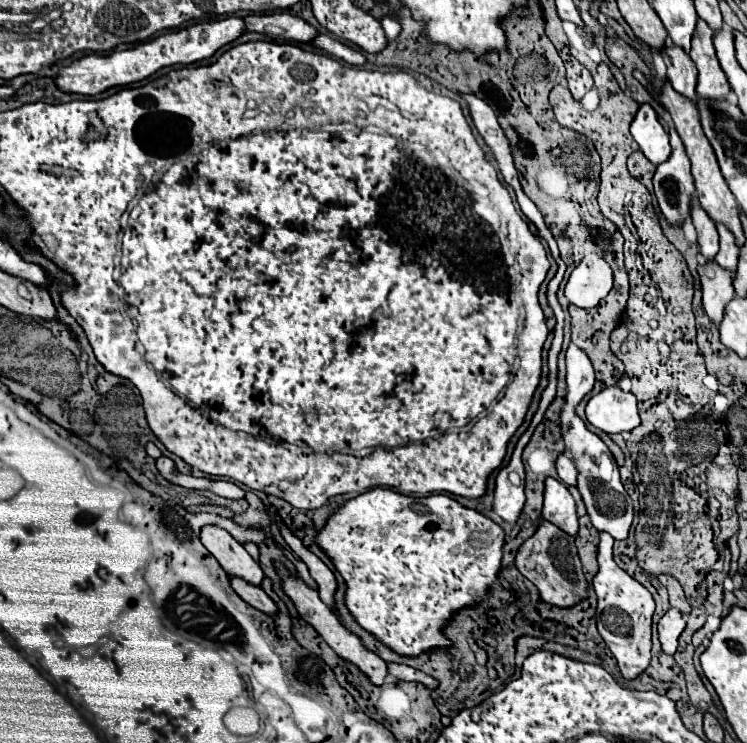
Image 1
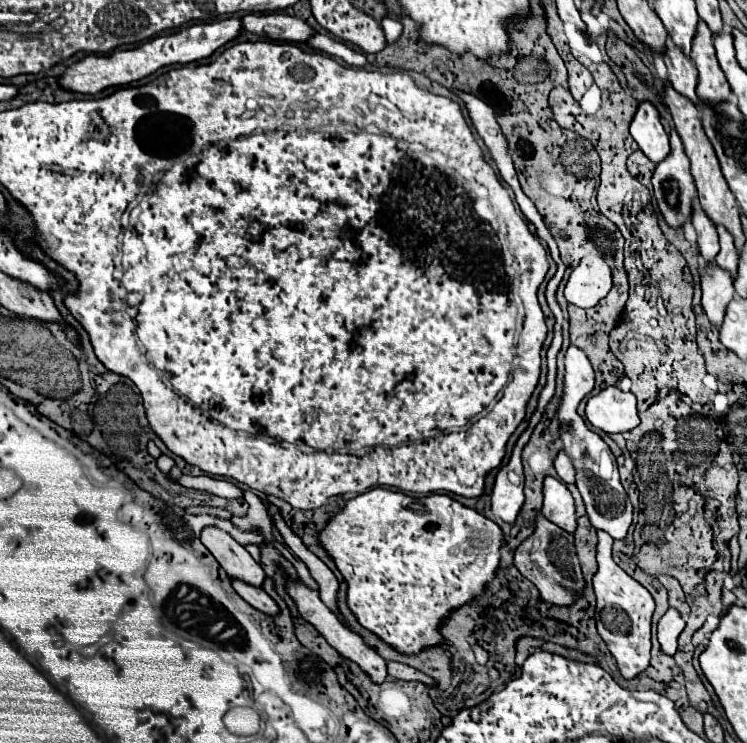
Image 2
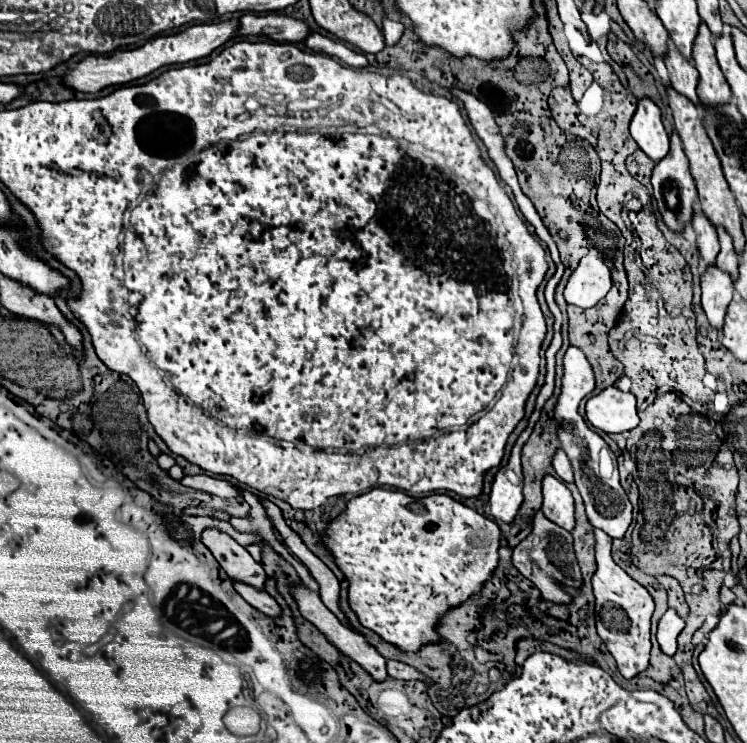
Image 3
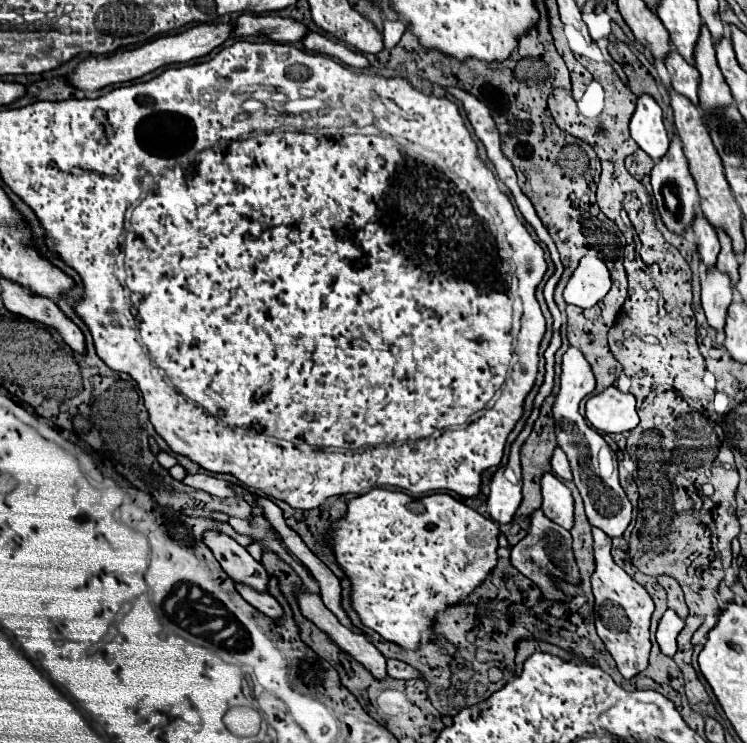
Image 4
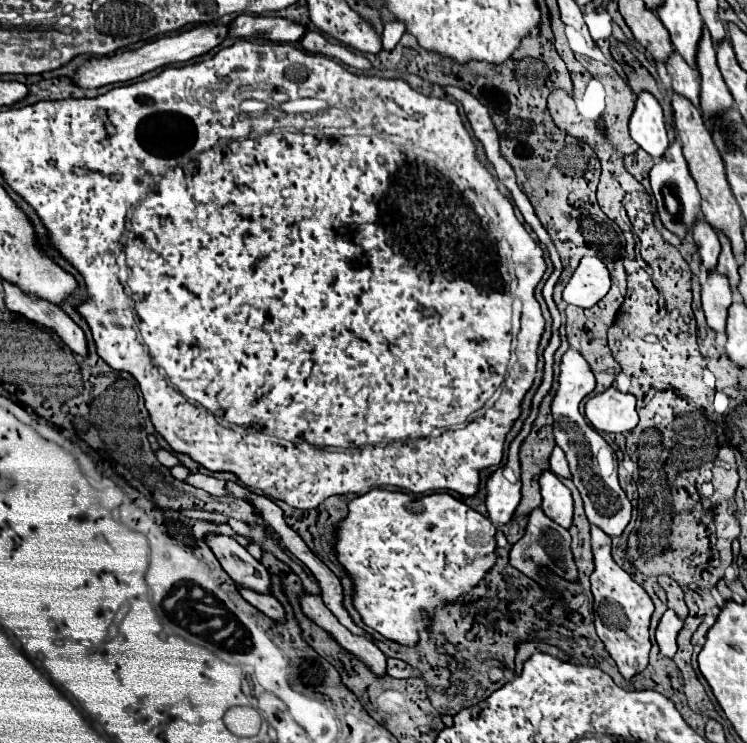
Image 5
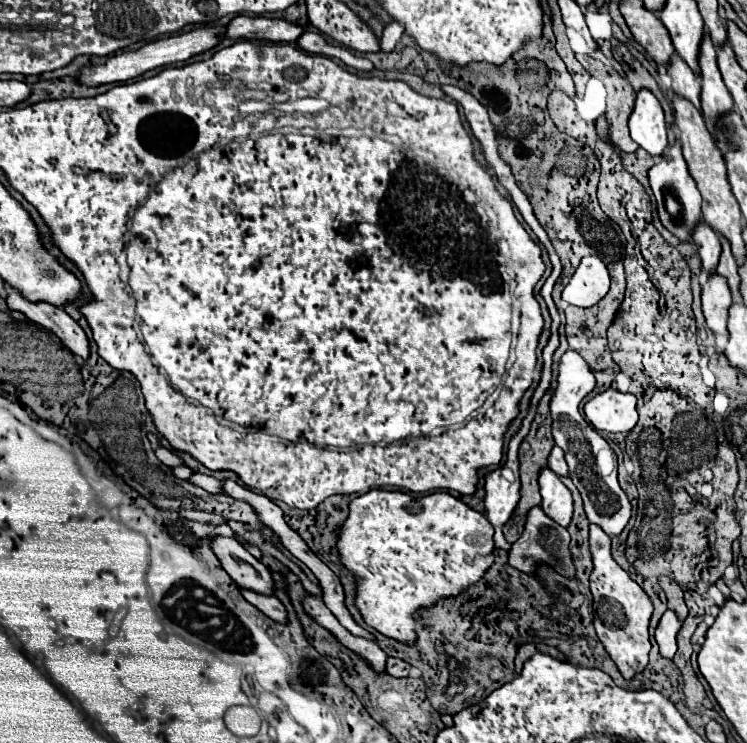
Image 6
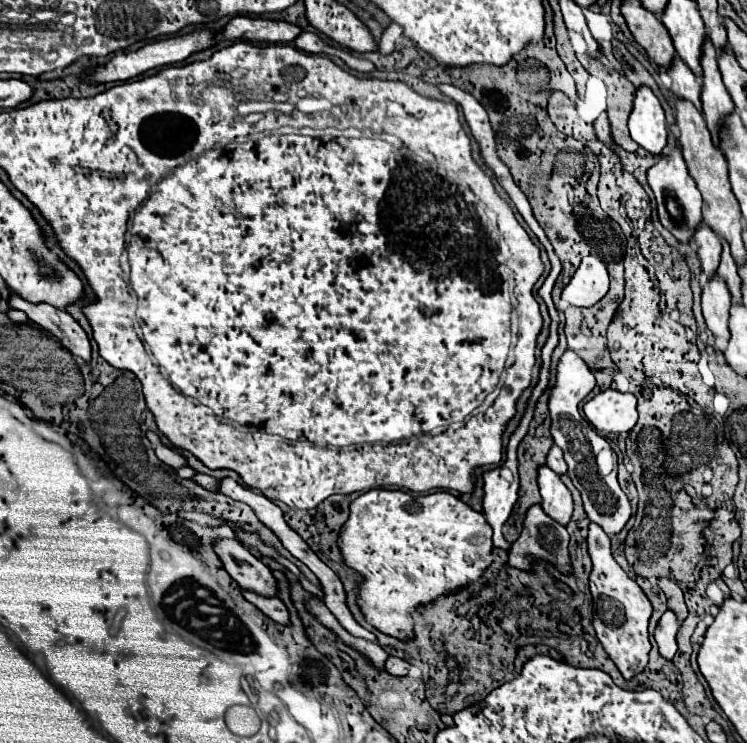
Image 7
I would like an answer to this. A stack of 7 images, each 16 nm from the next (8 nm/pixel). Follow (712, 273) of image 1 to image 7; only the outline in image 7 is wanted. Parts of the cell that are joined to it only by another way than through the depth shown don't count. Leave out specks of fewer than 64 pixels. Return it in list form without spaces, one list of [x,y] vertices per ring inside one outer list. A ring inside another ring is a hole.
[[[718,276],[708,280],[702,288],[702,314],[718,344],[726,344],[730,340],[730,306],[730,292],[726,284]]]

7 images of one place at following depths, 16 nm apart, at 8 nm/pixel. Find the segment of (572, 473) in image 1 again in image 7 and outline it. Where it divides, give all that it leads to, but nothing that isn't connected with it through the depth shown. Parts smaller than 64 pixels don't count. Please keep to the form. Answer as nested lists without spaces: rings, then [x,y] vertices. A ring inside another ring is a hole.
[[[552,446],[548,456],[546,456],[546,464],[556,472],[556,474],[566,474],[566,462],[562,458],[562,450],[558,446]]]

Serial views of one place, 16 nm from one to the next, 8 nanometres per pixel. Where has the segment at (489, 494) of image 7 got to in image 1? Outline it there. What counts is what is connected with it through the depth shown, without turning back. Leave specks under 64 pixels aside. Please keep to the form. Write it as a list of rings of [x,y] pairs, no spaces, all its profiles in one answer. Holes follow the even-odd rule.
[[[498,472],[496,486],[494,486],[494,500],[492,510],[506,522],[516,522],[520,508],[524,506],[524,486],[514,486],[508,476],[508,472]]]

